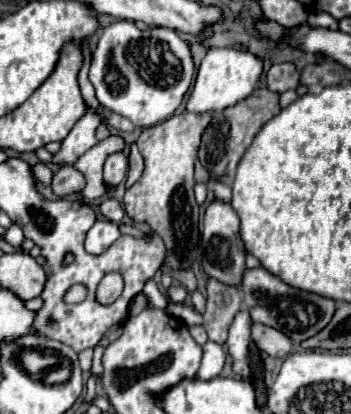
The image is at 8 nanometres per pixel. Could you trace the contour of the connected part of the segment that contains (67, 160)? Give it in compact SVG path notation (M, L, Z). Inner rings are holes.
M88 109L88 113L72 127L68 137L62 141L60 151L52 155L52 163L74 165L78 161L78 157L82 157L90 147L94 147L98 143L94 133L100 123L102 123L100 115L96 115Z

